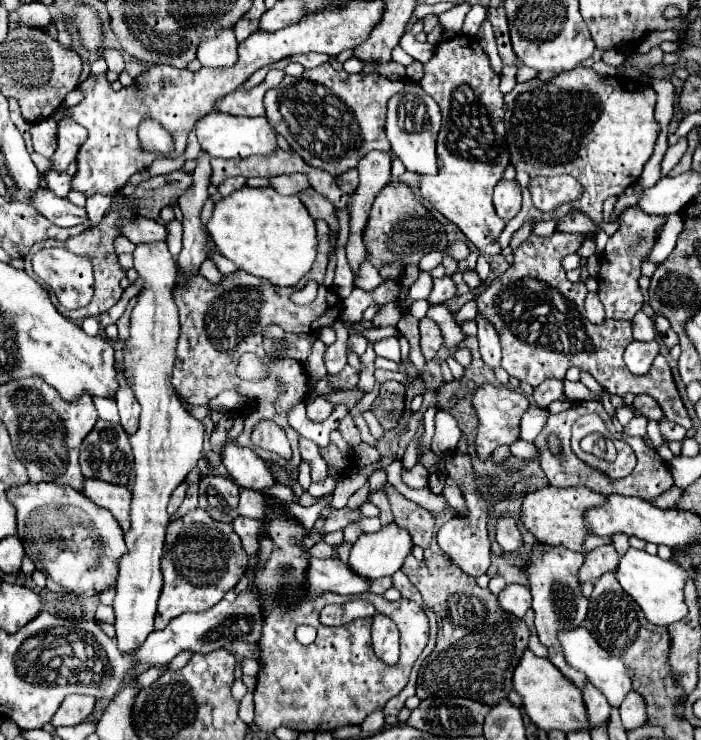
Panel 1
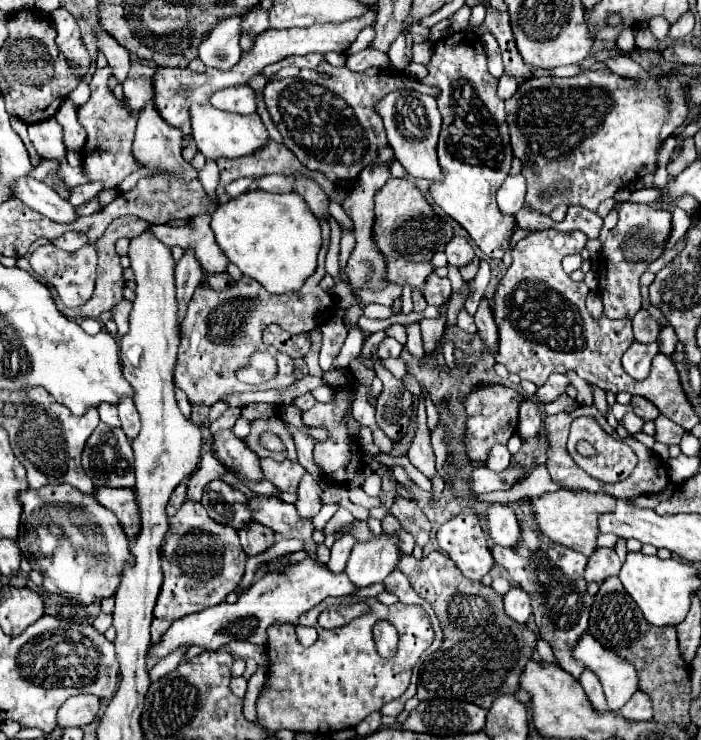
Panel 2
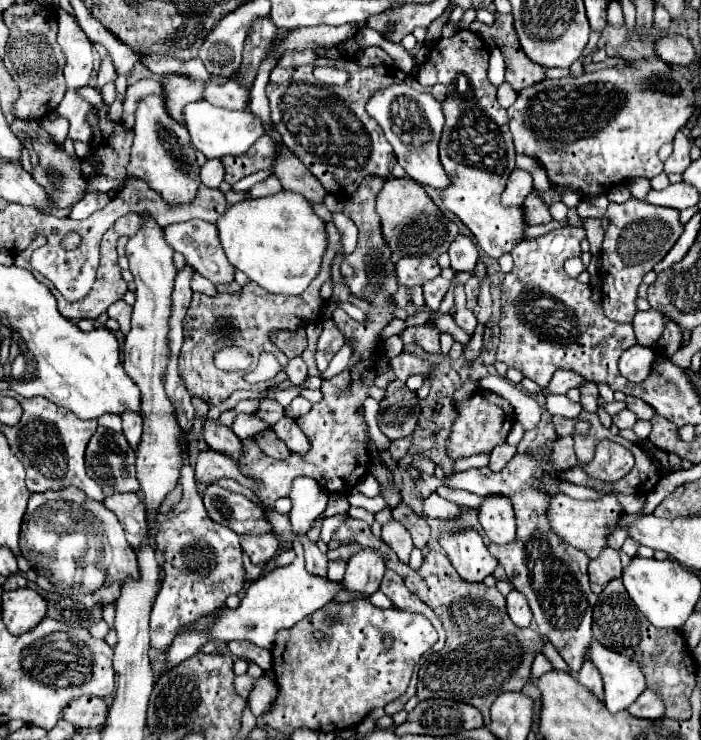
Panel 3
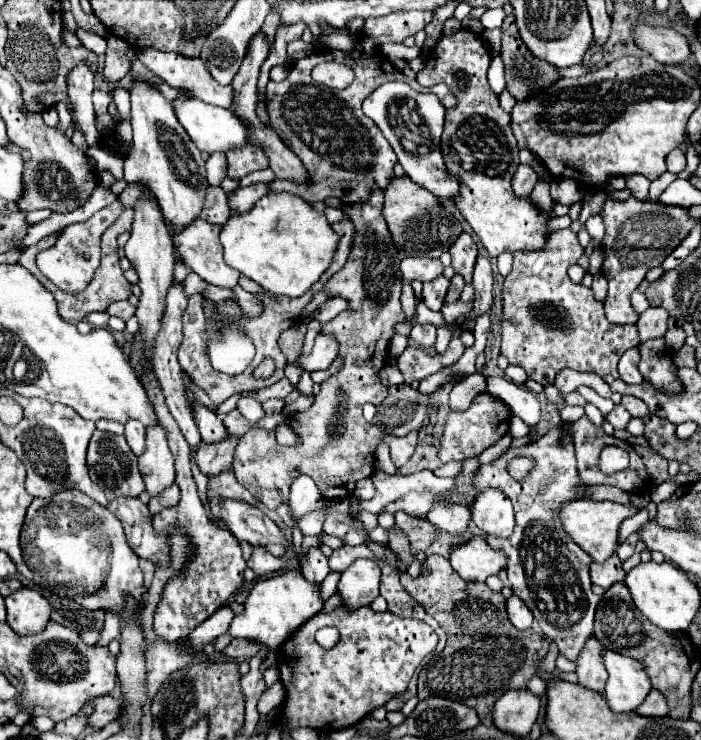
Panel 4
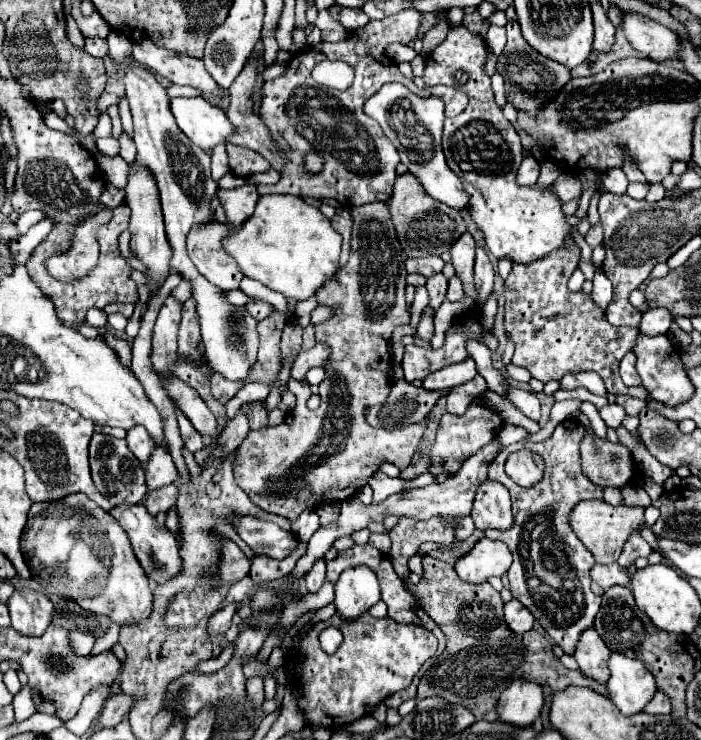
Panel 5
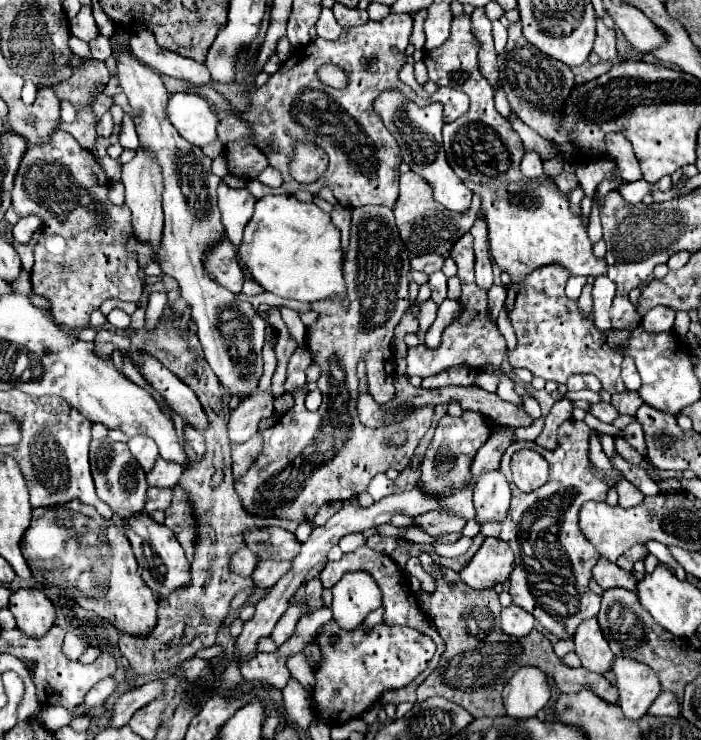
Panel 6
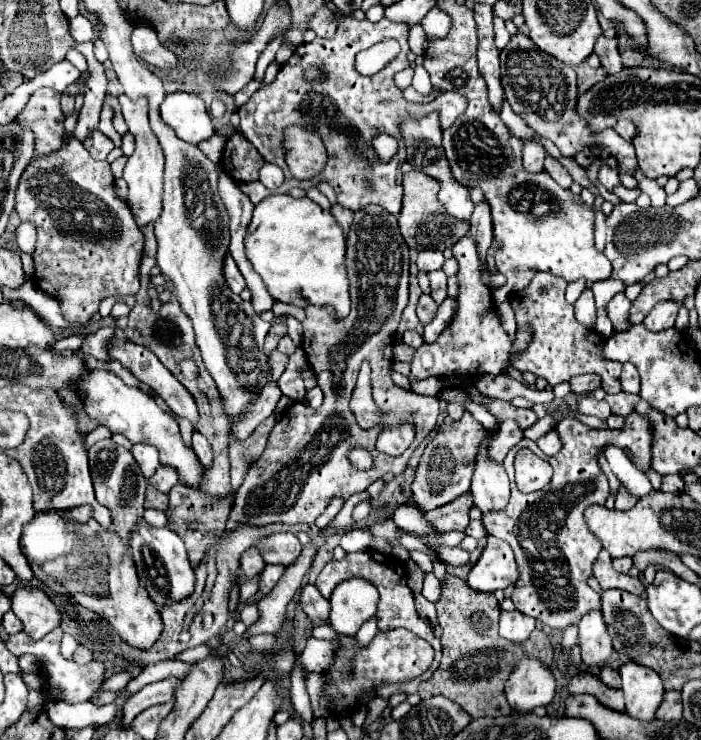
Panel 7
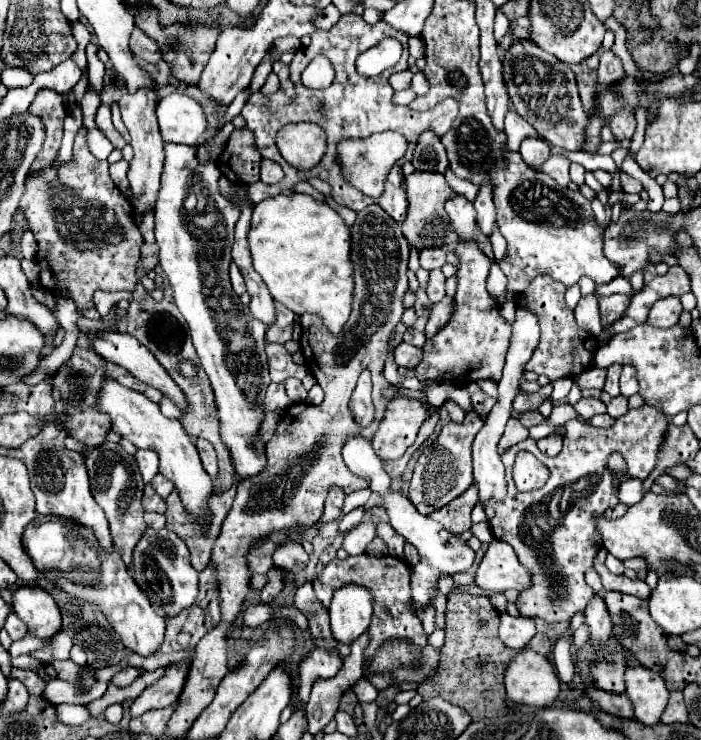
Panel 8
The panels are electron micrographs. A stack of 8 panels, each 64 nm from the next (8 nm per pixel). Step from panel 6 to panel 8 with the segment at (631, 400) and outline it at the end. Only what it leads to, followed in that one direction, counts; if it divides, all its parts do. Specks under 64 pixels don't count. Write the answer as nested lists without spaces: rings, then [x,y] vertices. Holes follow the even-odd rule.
[[[602,392],[602,398],[600,398],[600,400],[608,406],[608,414],[610,414],[612,418],[620,418],[620,416],[624,416],[624,414],[630,410],[626,396],[616,396],[616,398],[612,398],[612,396],[608,396],[606,392]]]

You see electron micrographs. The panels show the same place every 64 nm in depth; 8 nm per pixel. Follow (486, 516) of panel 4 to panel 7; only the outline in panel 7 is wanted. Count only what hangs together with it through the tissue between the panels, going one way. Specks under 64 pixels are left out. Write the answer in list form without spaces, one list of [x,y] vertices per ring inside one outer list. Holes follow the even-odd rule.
[[[492,434],[486,436],[482,442],[478,456],[476,456],[476,470],[472,476],[472,498],[474,506],[480,508],[480,512],[500,512],[510,500],[510,482],[504,466],[494,464],[486,458],[486,446]]]

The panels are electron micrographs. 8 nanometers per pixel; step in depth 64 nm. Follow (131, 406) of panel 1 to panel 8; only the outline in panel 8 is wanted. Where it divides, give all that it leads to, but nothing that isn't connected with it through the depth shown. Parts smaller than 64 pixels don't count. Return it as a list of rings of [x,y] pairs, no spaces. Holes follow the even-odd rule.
[[[138,448],[136,454],[134,454],[134,458],[136,458],[138,468],[140,468],[140,472],[142,472],[144,484],[148,484],[148,482],[156,476],[156,472],[158,472],[158,456],[156,456],[156,452]]]

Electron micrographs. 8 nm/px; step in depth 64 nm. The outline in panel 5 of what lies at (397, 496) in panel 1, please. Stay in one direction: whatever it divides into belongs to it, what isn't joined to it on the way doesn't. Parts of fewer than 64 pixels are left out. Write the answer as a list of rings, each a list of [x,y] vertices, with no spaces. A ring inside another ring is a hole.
[[[400,516],[398,524],[388,532],[392,538],[392,550],[390,560],[394,570],[408,578],[408,558],[418,554],[420,546],[424,542],[452,542],[454,540],[454,528],[450,524],[444,524],[440,518],[430,520],[412,520],[406,516]]]

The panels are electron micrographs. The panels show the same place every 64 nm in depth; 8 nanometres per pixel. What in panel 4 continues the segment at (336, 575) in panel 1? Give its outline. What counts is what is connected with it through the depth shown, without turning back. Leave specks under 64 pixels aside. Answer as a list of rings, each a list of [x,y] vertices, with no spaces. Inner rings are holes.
[[[302,534],[300,536],[292,536],[292,548],[296,552],[296,560],[298,566],[284,570],[282,574],[258,580],[256,586],[250,590],[250,594],[246,596],[244,602],[244,612],[236,614],[226,630],[226,634],[230,634],[232,638],[248,638],[248,640],[256,640],[258,644],[266,646],[268,650],[276,650],[280,648],[280,644],[294,632],[298,630],[310,616],[314,616],[316,612],[322,610],[322,596],[320,596],[320,584],[312,584],[304,578],[302,570],[300,570],[300,560],[302,560]]]

